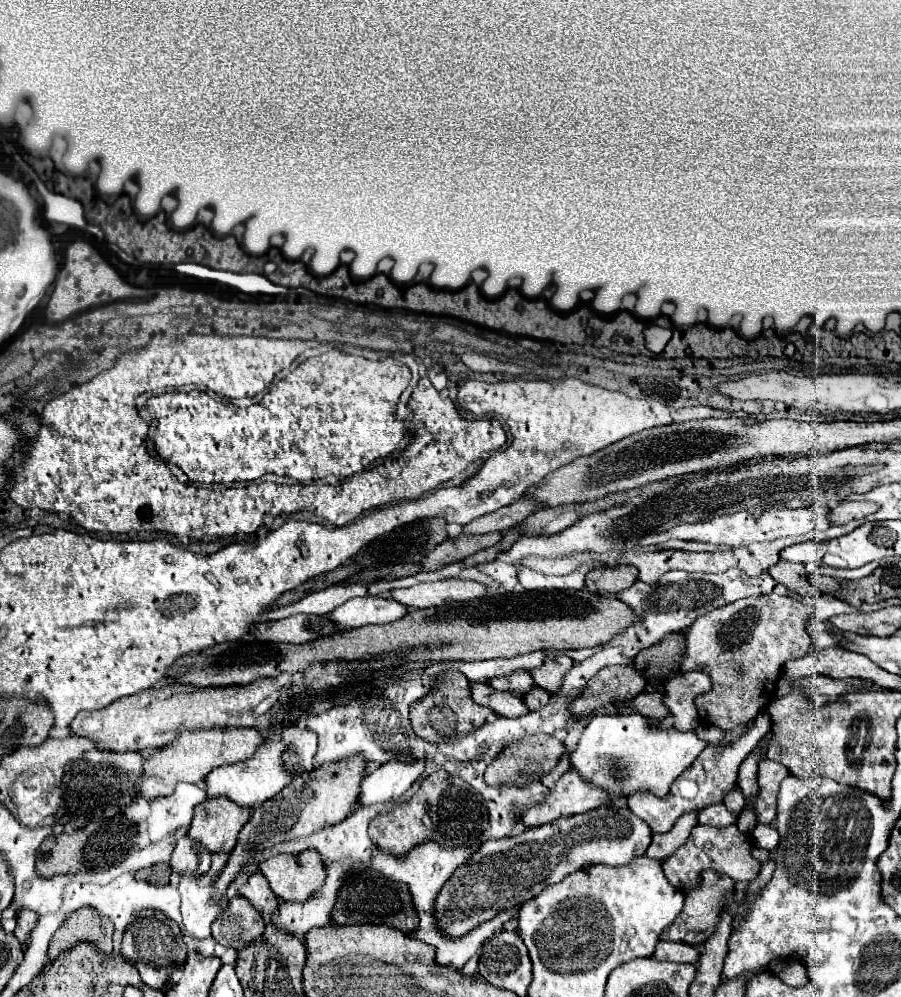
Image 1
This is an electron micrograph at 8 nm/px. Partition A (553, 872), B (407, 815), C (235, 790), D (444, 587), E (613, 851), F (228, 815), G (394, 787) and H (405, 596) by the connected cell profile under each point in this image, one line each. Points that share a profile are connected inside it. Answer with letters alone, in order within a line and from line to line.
A E
B
C
D H
F
G

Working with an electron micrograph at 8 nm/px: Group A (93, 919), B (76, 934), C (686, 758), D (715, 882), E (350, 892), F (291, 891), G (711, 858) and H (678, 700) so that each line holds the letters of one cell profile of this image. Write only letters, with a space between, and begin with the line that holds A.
A B
C
D
E
F
G
H

